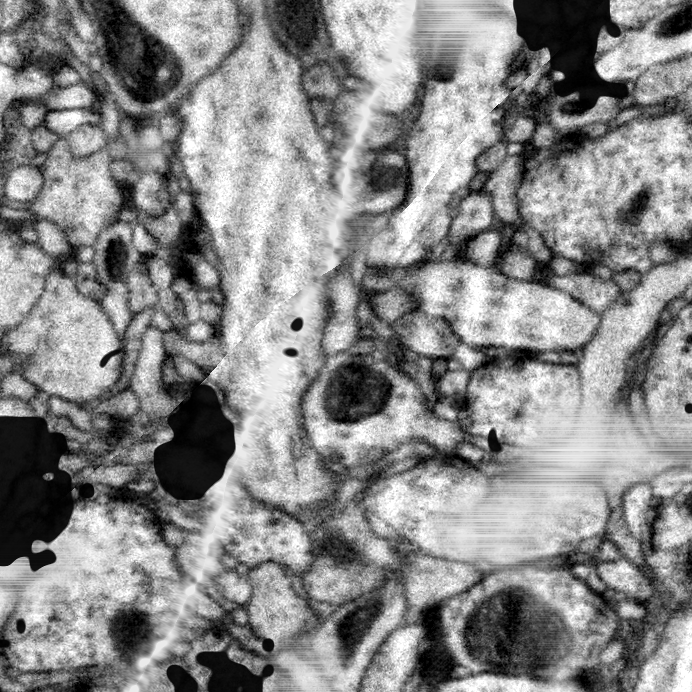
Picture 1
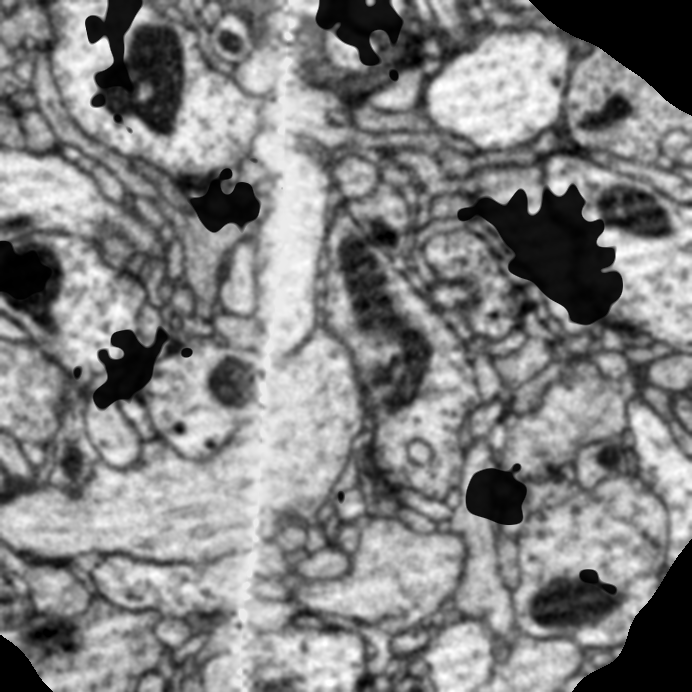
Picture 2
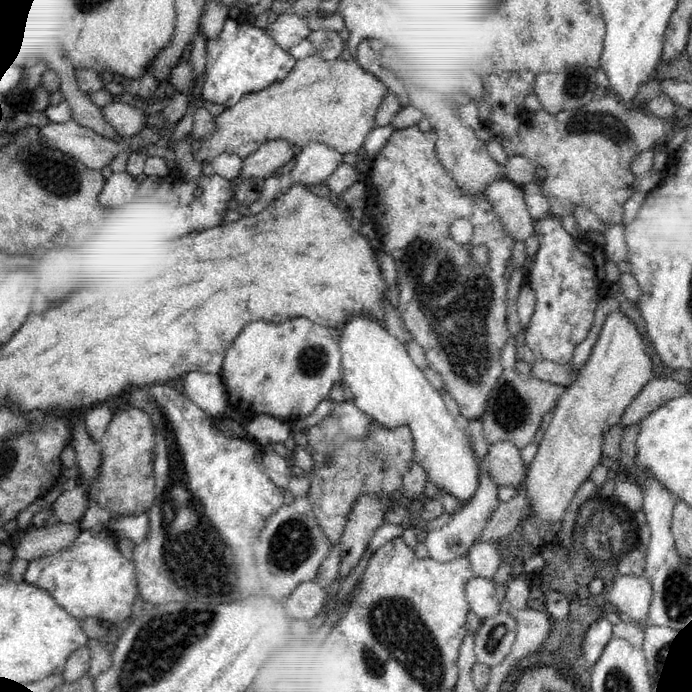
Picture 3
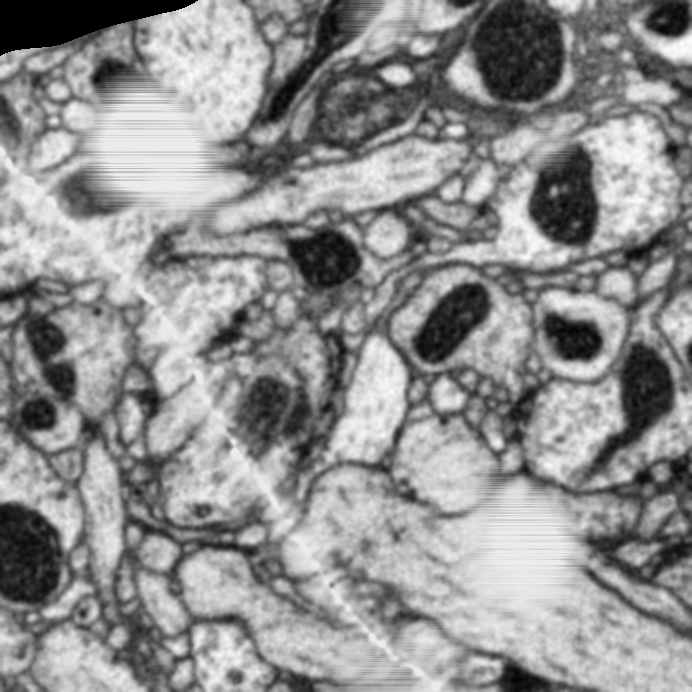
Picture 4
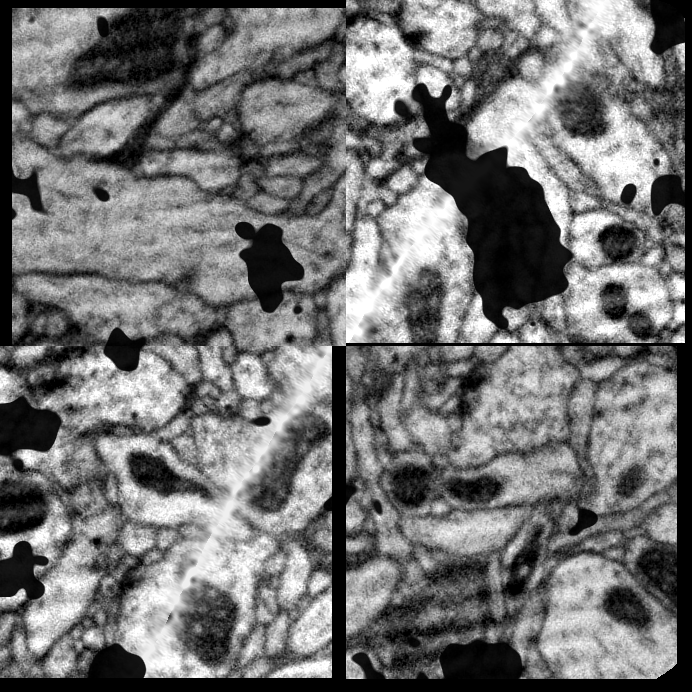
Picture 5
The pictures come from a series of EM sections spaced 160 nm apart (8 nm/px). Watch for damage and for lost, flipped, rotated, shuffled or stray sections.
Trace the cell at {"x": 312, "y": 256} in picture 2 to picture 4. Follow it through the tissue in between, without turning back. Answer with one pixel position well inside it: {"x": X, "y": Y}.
{"x": 377, "y": 403}

